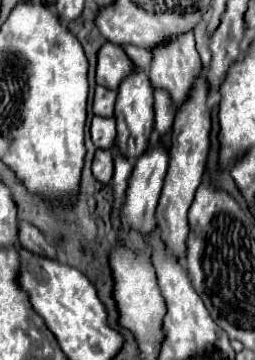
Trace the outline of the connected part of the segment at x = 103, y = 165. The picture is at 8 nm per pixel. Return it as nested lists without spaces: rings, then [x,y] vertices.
[[[97,150],[95,152],[93,176],[103,184],[111,182],[111,176],[113,176],[113,152],[111,150]]]

